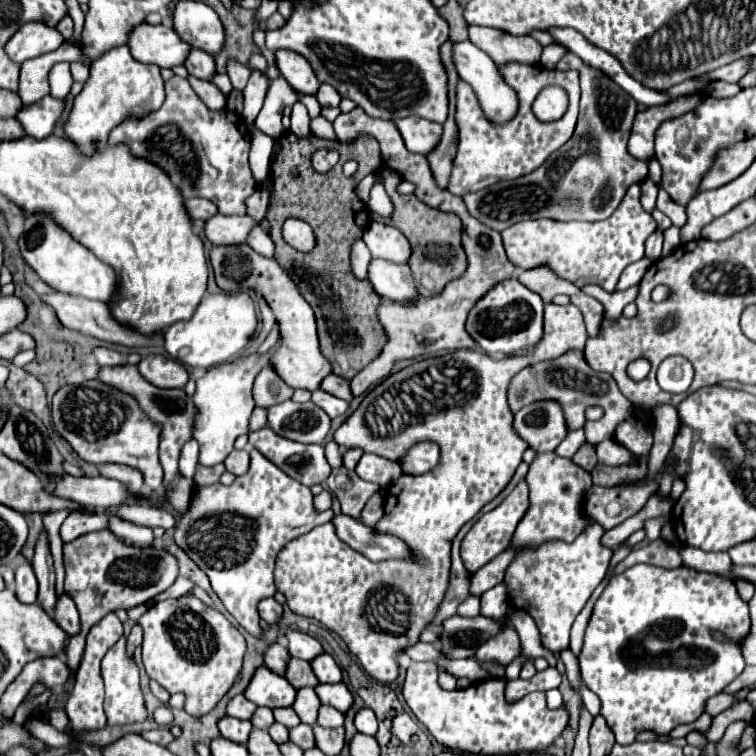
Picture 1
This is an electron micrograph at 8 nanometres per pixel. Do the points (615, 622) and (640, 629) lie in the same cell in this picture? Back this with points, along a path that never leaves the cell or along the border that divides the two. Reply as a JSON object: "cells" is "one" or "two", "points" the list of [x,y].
{"cells":"one","points":[[617,612]]}

